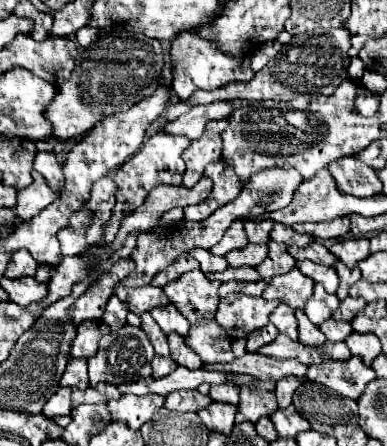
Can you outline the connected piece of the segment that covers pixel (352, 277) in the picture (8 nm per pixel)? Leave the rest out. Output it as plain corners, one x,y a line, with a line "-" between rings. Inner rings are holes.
341,261
335,263
335,271
339,275
339,289
337,289
337,297
345,299
349,295
349,287
355,285
361,279
361,271
357,267
347,267
341,265

